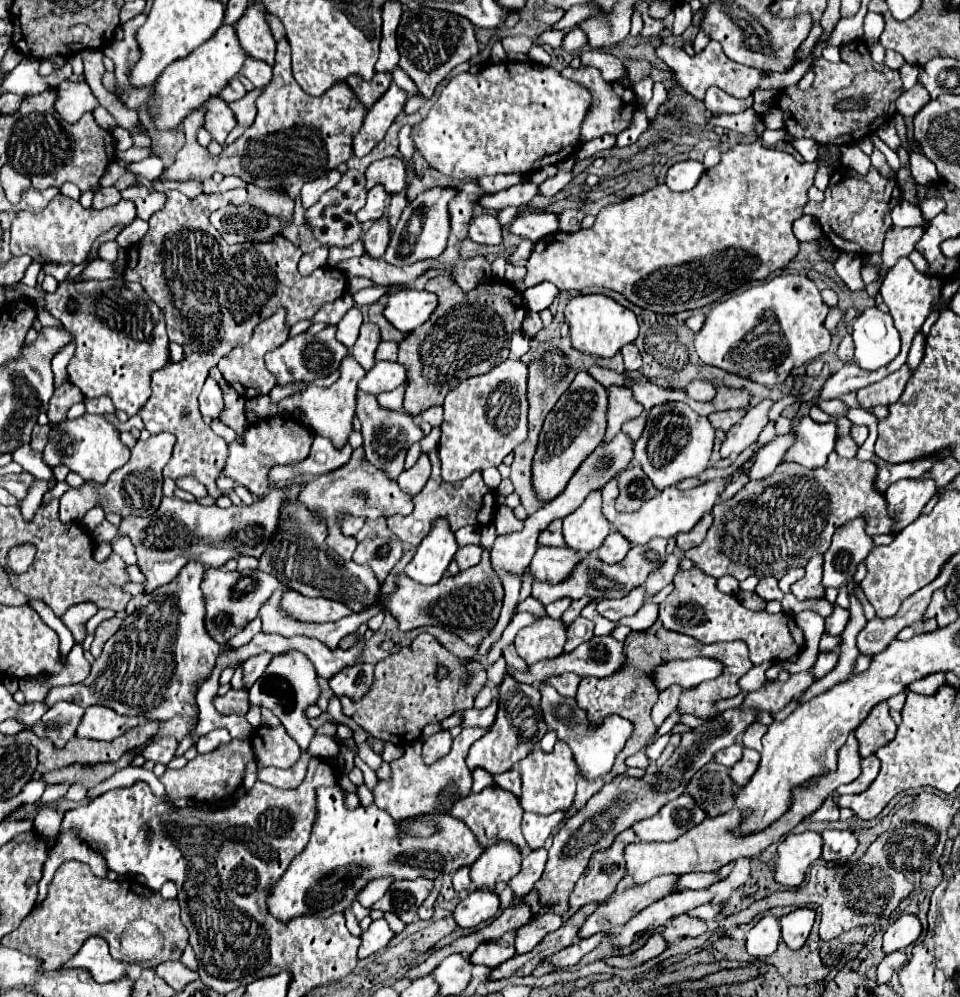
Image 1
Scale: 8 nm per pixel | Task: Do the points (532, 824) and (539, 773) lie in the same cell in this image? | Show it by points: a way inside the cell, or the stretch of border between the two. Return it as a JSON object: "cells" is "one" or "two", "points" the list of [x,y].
{"cells":"two","points":[[524,812],[534,812],[535,814],[544,815],[552,814],[557,810],[566,810],[567,812]]}

